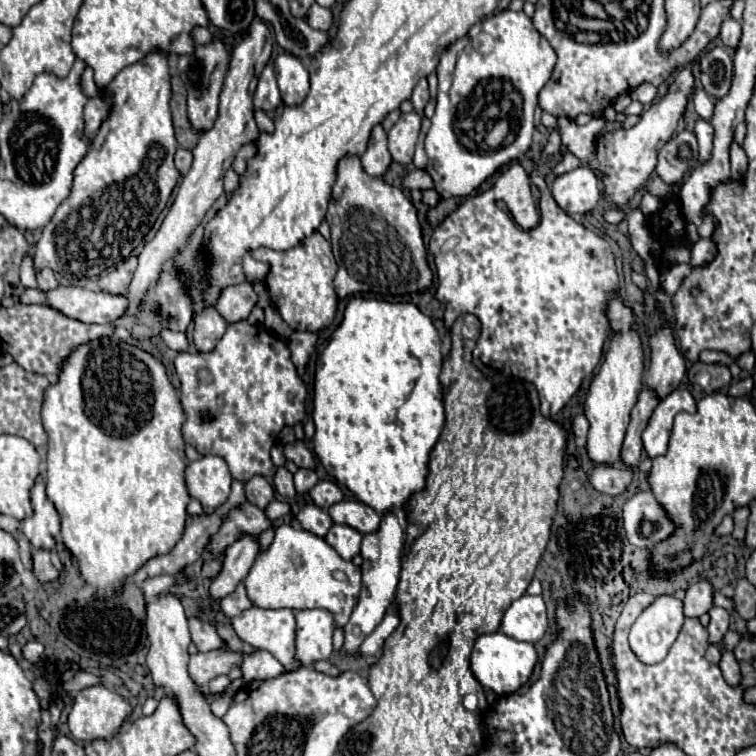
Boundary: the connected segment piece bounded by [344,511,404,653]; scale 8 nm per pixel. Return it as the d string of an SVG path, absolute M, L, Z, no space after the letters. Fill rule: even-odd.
M388 511L382 517L378 531L366 533L362 539L362 551L360 551L360 555L364 559L364 563L360 567L362 569L362 593L360 593L358 605L352 611L350 621L344 627L344 635L346 635L344 649L348 649L350 653L356 653L356 649L360 647L364 637L376 629L376 625L384 619L388 605L392 605L392 601L394 601L394 593L396 593L396 585L398 585L398 577L400 577L400 555L402 555L402 547L404 547L402 535L404 535L404 529L398 521L396 511ZM354 627L360 629L358 635L352 631Z

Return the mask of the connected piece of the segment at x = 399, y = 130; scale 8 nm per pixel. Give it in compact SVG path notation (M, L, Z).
M412 111L412 113L402 113L398 123L388 131L388 149L396 163L400 165L412 163L414 145L420 135L420 125L422 117L416 111Z

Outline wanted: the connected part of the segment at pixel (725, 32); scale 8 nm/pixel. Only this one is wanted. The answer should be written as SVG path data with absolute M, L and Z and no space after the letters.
M728 17L724 23L722 23L722 29L720 29L720 39L726 47L732 47L736 49L738 41L740 41L740 31L742 31L742 25L738 21L734 21L732 17Z

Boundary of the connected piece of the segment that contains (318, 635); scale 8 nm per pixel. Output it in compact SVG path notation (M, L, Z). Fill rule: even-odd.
M296 611L296 659L300 665L312 665L330 657L334 629L334 615L328 611Z

